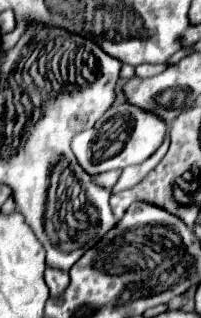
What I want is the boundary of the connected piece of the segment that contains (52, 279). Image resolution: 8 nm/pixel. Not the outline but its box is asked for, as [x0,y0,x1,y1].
[44,267,70,297]

